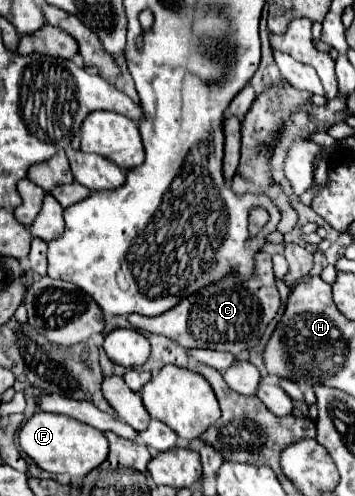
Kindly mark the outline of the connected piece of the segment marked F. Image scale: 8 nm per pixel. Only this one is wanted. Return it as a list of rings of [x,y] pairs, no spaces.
[[[35,413],[19,431],[19,445],[29,455],[37,467],[41,467],[47,473],[69,473],[71,477],[83,479],[91,469],[99,467],[109,453],[109,445],[105,435],[87,425],[79,423],[77,419],[71,419],[67,415],[51,415],[51,413]]]

